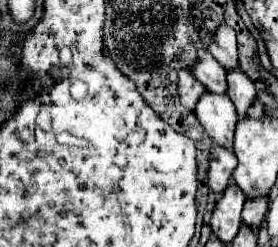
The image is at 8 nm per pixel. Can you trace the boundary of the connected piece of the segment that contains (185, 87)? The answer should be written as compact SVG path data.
M179 70L179 98L185 108L193 110L195 102L203 92L205 92L205 86L189 70Z

